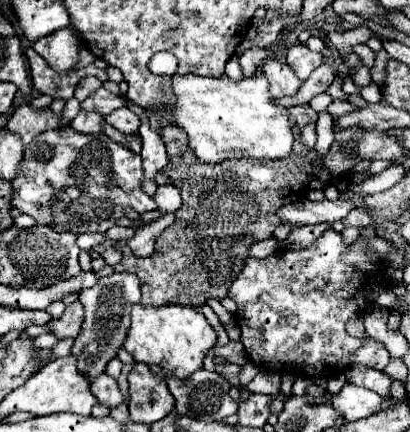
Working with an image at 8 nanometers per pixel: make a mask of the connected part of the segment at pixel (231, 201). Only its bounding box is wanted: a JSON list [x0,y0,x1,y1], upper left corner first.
[135,124,359,306]

